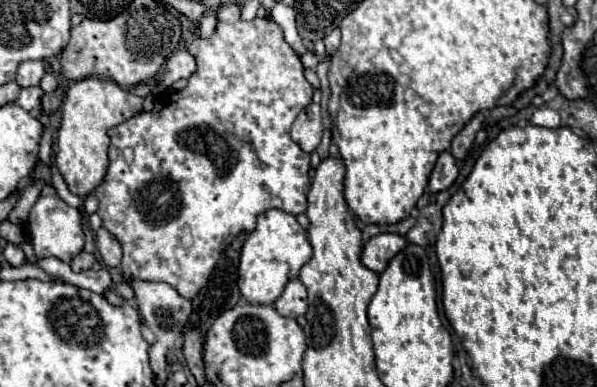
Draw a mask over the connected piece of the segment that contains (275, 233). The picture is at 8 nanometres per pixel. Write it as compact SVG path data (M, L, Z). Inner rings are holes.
M267 210L259 214L255 230L247 236L241 248L241 262L239 262L239 292L247 304L273 304L285 284L299 276L303 264L311 260L311 244L303 226L295 220L295 216L283 210Z

